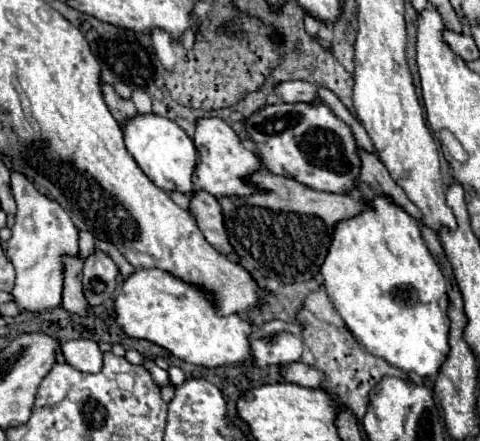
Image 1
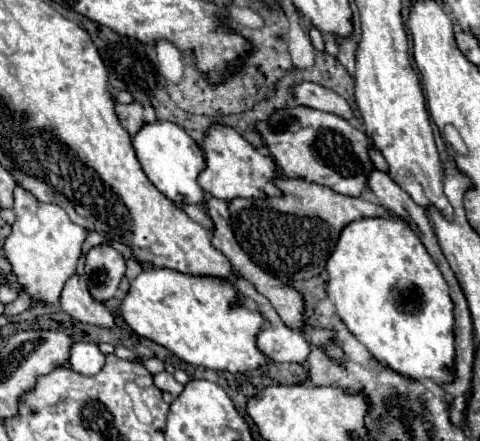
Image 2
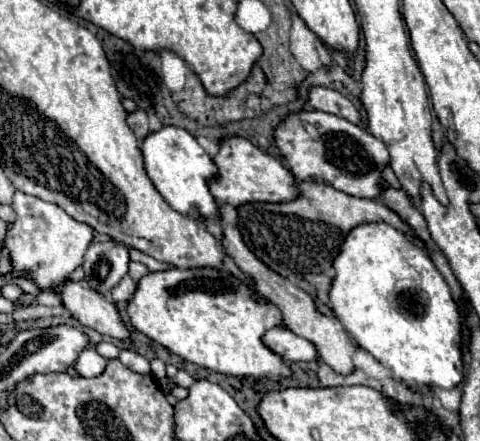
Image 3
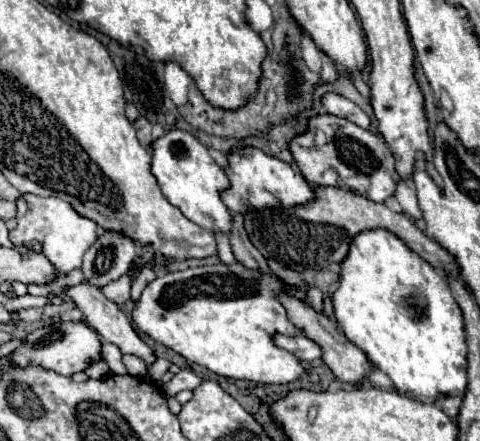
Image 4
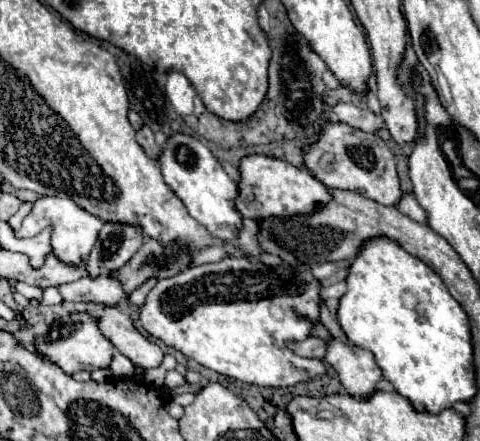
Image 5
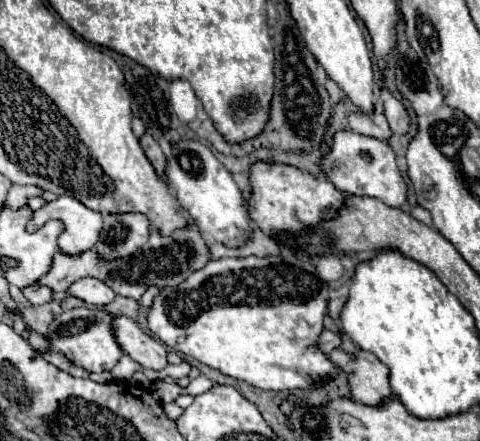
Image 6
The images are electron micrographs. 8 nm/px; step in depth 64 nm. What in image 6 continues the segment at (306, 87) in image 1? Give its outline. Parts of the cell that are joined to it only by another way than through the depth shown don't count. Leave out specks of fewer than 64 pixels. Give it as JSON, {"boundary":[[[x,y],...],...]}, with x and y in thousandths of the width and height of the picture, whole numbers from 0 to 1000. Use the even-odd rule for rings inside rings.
{"boundary":[[[733,254],[721,263],[721,281],[725,281],[725,290],[733,290],[750,304],[788,313],[788,317],[808,317],[808,308],[817,304],[800,259],[788,259],[788,254],[775,254],[775,259]]]}

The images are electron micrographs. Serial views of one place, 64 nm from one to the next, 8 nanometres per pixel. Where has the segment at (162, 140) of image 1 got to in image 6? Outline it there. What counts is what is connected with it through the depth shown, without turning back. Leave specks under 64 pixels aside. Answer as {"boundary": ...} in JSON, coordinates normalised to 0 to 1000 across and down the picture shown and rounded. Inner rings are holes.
{"boundary":[[[371,317],[358,327],[358,354],[350,358],[346,404],[367,435],[379,472],[408,499],[425,544],[433,553],[463,549],[471,558],[504,558],[525,535],[525,503],[508,472],[504,431],[483,408],[479,390],[450,363],[433,331],[413,317]]]}

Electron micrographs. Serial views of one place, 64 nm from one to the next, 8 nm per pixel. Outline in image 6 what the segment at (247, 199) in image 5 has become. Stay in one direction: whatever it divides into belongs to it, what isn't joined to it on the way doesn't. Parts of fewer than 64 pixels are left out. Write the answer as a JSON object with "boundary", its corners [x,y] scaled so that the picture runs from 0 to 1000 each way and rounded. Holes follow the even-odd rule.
{"boundary":[[[525,367],[521,372],[521,449],[513,454],[513,472],[521,485],[521,499],[554,531],[575,535],[583,522],[592,526],[629,526],[642,512],[654,512],[679,494],[700,490],[704,472],[713,467],[713,454],[721,440],[700,431],[675,399],[654,399],[642,390],[629,390],[600,372],[575,372],[575,367]]]}

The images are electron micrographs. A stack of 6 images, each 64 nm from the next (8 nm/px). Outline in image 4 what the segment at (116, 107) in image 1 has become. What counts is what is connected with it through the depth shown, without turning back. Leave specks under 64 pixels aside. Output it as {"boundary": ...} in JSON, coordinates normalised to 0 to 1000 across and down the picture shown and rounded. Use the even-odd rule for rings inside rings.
{"boundary":[[[292,263],[288,272],[275,277],[275,286],[279,286],[279,295],[283,295],[288,322],[292,322],[296,331],[308,336],[308,327],[317,322],[317,304],[313,304],[313,277],[308,277],[308,268],[304,268],[304,263]]]}

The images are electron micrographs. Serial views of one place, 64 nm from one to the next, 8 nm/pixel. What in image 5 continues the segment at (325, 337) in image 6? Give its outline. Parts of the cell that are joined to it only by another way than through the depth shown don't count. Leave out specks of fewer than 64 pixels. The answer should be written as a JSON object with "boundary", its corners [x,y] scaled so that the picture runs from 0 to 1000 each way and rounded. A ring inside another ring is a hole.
{"boundary":[[[642,762],[638,771],[629,776],[600,776],[600,789],[621,803],[621,807],[633,807],[633,812],[663,812],[671,816],[675,803],[679,803],[679,780],[675,771],[658,766],[658,762]]]}

